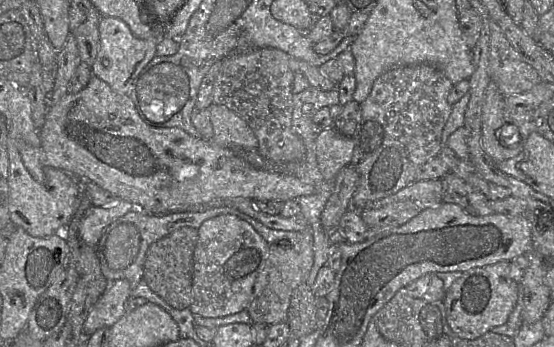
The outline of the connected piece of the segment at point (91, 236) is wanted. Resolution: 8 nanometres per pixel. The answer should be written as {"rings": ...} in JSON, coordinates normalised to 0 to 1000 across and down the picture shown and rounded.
{"rings":[[[217,573],[197,594],[168,594],[159,605],[159,617],[144,651],[148,695],[159,709],[173,712],[186,666],[209,631],[242,599],[245,597],[238,585]]]}

